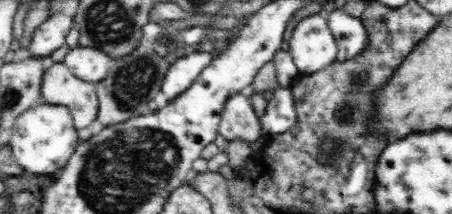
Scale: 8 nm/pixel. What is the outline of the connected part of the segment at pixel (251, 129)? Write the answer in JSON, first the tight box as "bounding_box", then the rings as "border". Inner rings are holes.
{"bounding_box":[219,94,265,145],"border":[[[238,94],[231,96],[225,104],[224,110],[221,114],[221,123],[219,126],[219,134],[224,136],[227,141],[244,141],[246,145],[252,144],[257,141],[260,136],[265,136],[261,132],[261,122],[254,113],[253,105],[250,98],[245,94]]]}

